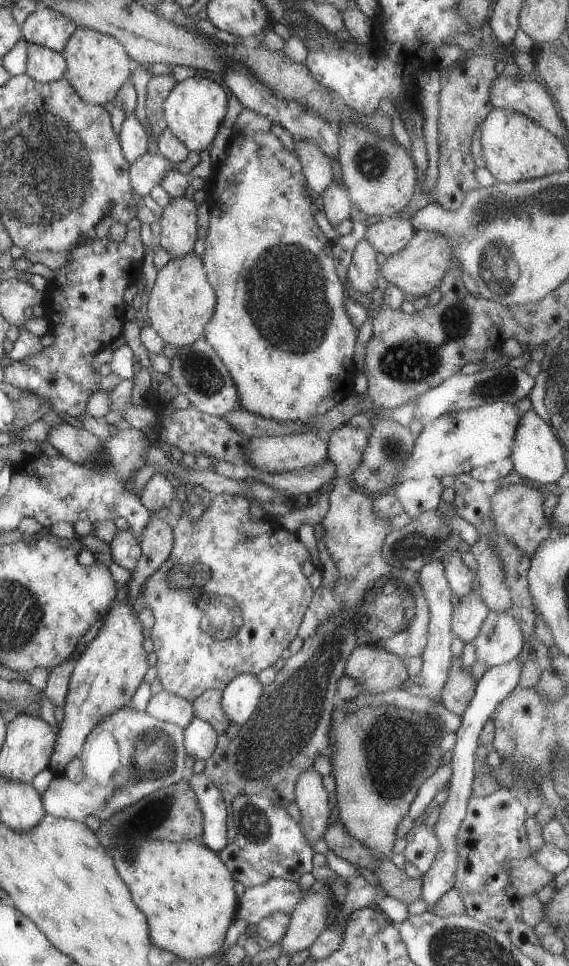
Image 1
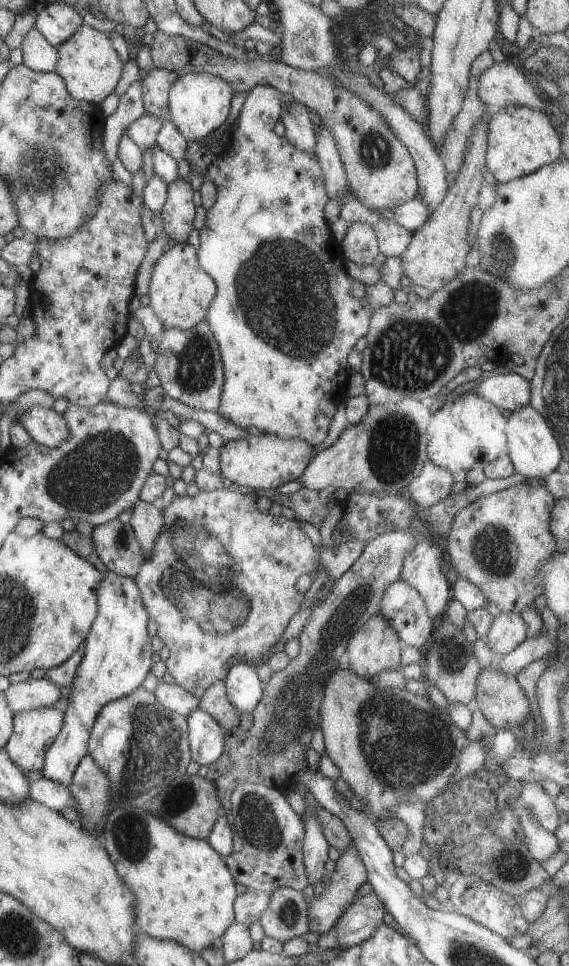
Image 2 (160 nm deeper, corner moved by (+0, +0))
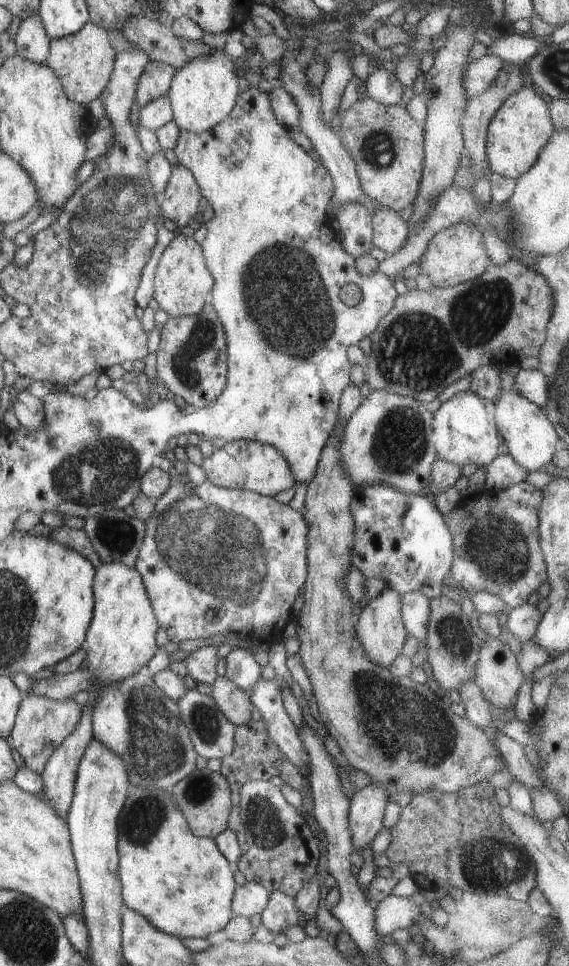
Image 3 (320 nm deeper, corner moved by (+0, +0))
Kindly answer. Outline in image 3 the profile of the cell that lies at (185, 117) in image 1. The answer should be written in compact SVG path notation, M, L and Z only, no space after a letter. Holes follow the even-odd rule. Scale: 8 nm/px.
M214 49L206 55L189 59L173 73L166 95L169 97L172 121L179 130L199 134L213 128L229 114L239 93L234 59L225 51Z

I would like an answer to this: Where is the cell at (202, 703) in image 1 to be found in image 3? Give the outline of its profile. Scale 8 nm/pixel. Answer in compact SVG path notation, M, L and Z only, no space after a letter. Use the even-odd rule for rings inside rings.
M221 671L212 682L210 695L217 708L235 726L245 724L250 719L252 702L249 695L237 685L234 685Z

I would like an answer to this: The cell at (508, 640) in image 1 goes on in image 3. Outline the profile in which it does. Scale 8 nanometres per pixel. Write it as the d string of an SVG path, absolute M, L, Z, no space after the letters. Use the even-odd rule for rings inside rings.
M525 603L508 610L507 615L501 619L504 634L511 634L518 638L519 642L525 643L535 634L541 616L541 612L533 604Z

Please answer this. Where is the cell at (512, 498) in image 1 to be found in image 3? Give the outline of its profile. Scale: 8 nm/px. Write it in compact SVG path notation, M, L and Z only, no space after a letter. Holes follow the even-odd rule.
M519 482L501 490L486 490L463 496L451 510L443 515L452 538L450 577L467 593L491 593L497 595L507 610L525 604L529 594L547 582L547 566L539 545L539 504L543 498L538 490L527 482Z

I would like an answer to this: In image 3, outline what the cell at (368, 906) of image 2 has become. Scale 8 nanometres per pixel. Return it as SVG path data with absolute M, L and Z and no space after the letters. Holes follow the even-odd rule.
M387 895L373 905L376 931L386 937L393 929L410 928L420 912L420 905L419 896Z

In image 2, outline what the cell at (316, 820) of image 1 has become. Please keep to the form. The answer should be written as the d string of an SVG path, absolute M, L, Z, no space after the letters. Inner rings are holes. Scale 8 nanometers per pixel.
M305 811L305 815L302 861L308 884L313 886L316 882L322 882L325 876L323 865L329 848L318 821L314 819L314 813Z

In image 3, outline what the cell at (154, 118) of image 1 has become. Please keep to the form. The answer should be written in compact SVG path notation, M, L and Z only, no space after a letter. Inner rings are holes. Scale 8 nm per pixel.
M154 60L147 62L142 69L134 98L136 109L144 107L158 96L165 95L176 71L172 66Z

